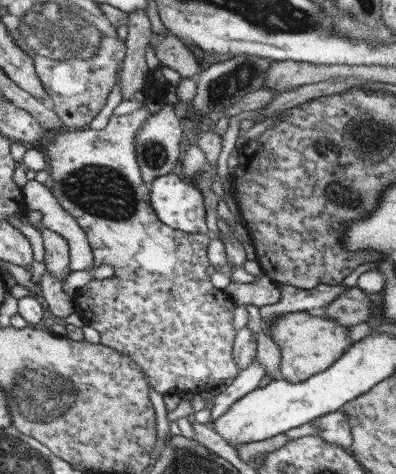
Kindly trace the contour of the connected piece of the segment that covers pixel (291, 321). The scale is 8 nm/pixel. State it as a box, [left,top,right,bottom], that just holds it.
[262,311,349,383]

